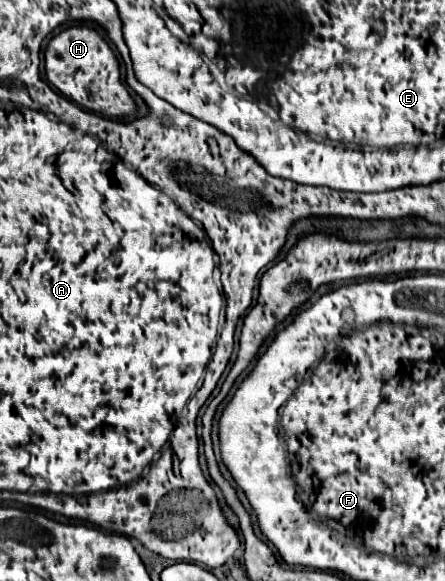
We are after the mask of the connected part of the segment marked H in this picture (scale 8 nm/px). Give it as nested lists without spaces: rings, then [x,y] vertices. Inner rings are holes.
[[[68,27],[54,35],[44,51],[46,79],[70,101],[104,117],[126,117],[136,113],[136,103],[120,81],[120,65],[108,41],[92,27]]]

